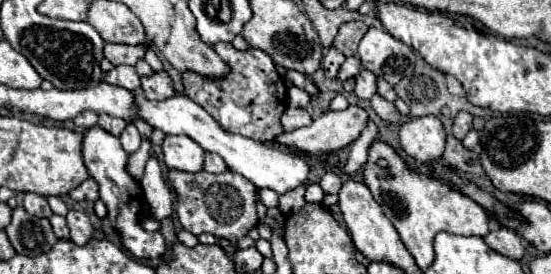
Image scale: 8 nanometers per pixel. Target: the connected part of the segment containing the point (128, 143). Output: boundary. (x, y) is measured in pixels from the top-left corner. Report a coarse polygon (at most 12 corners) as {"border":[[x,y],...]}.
{"border":[[132,122],[120,134],[122,148],[128,154],[138,150],[140,132]]}

